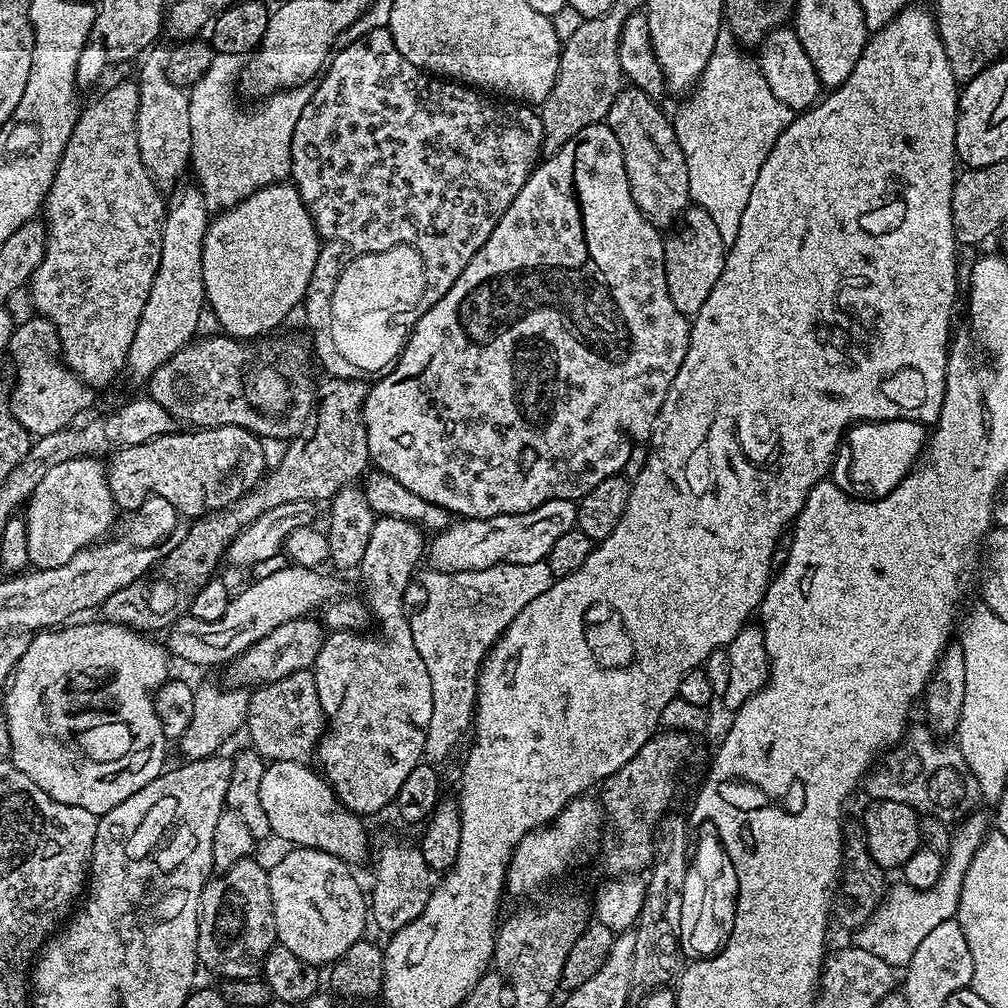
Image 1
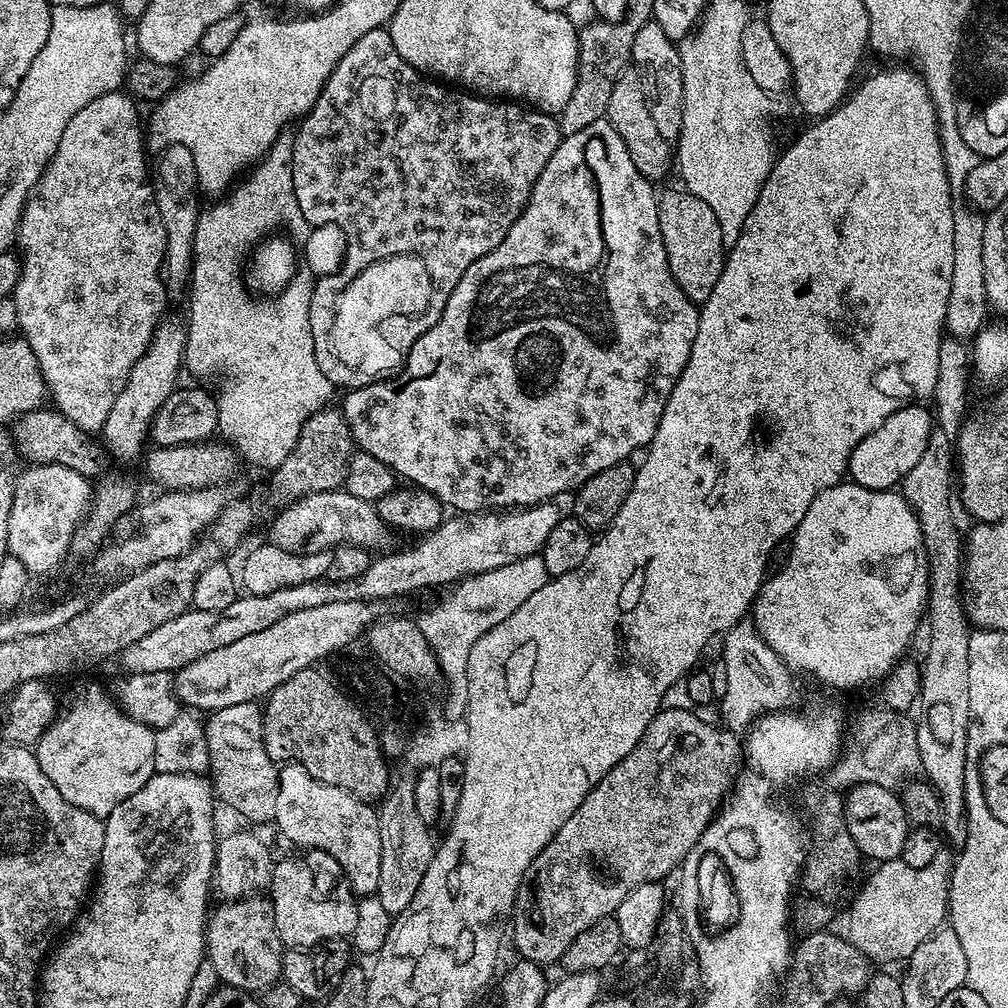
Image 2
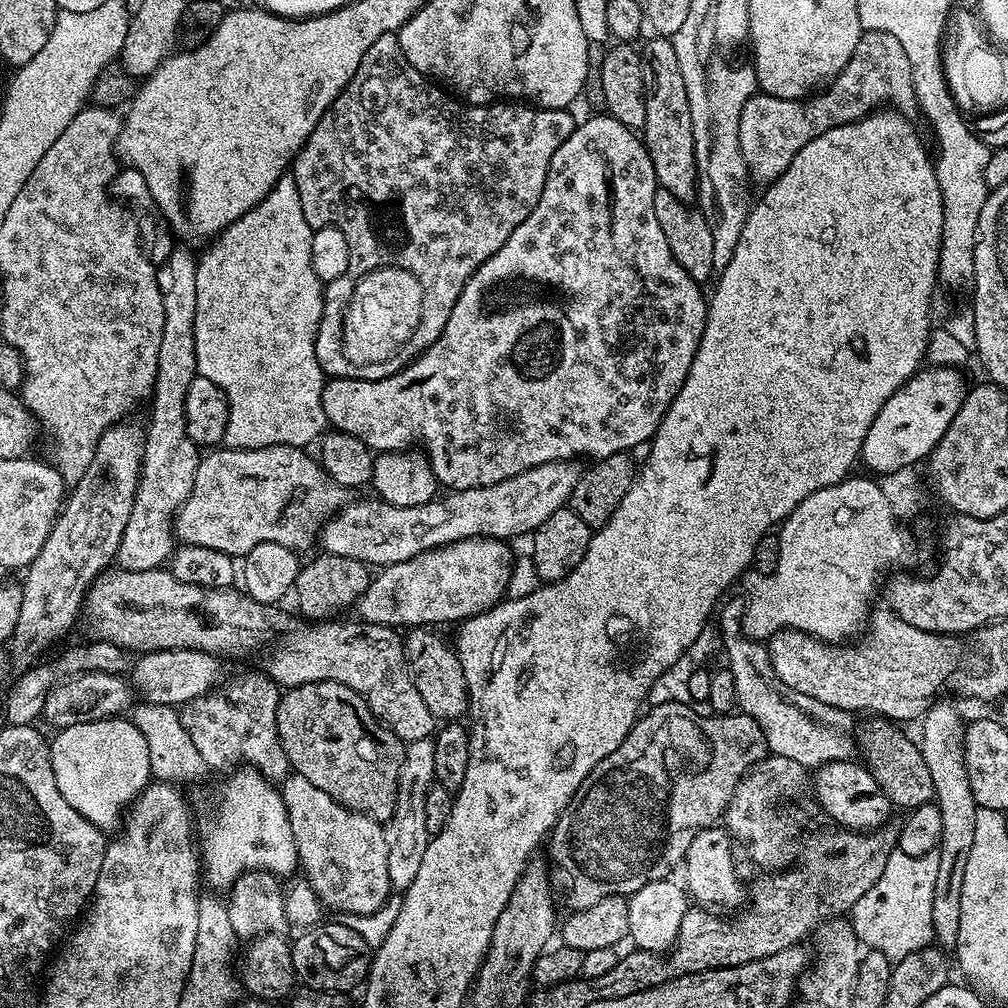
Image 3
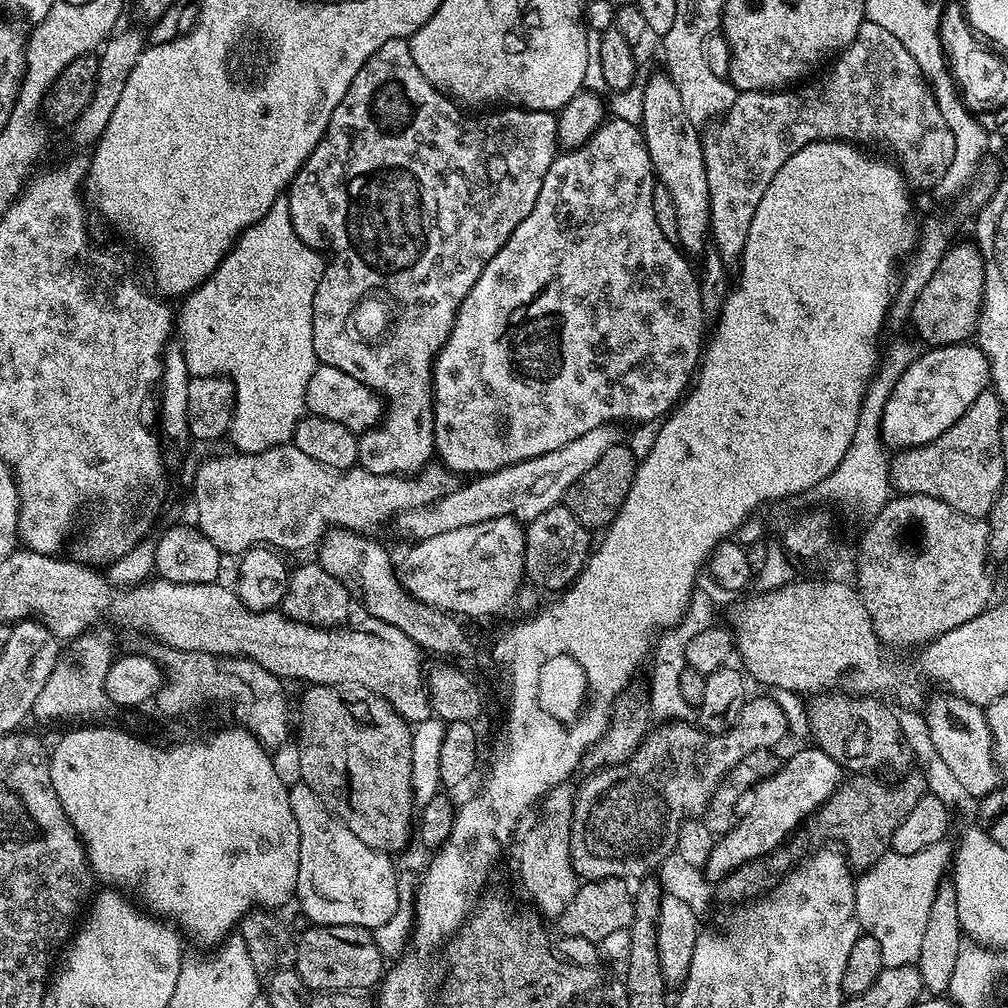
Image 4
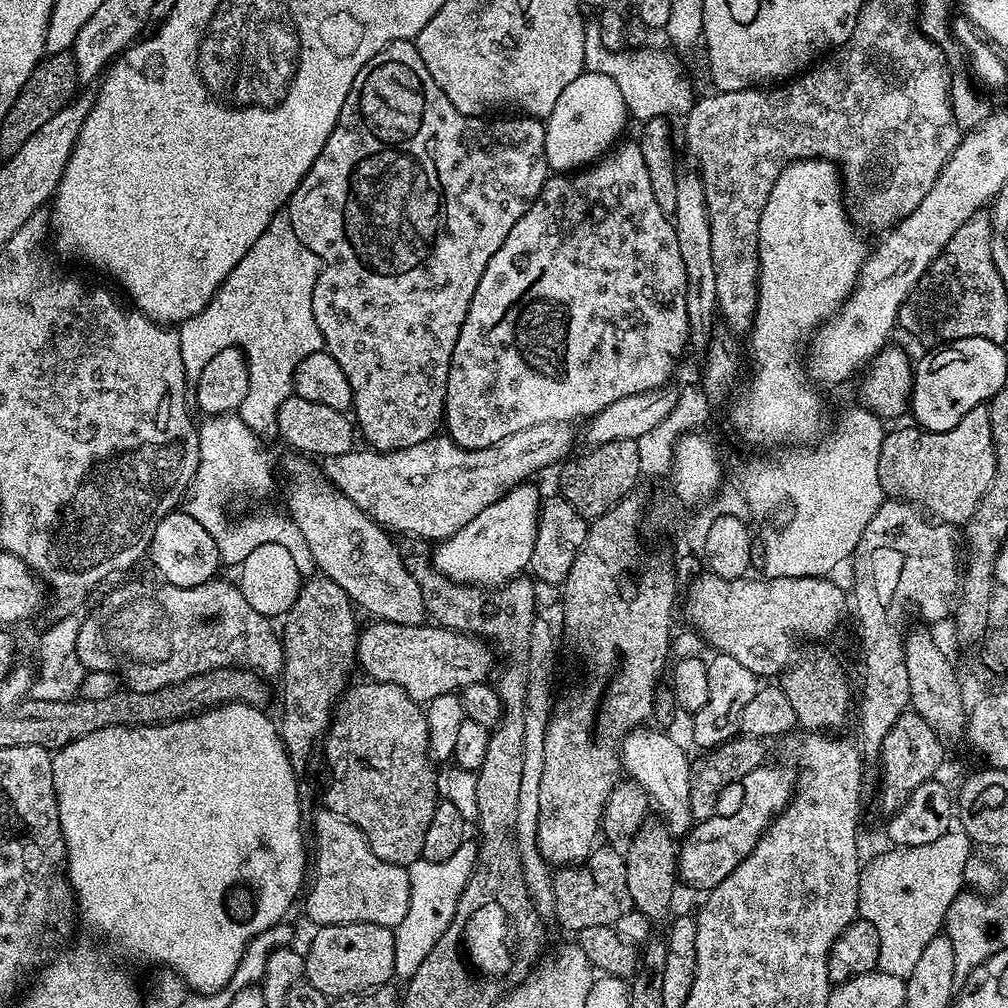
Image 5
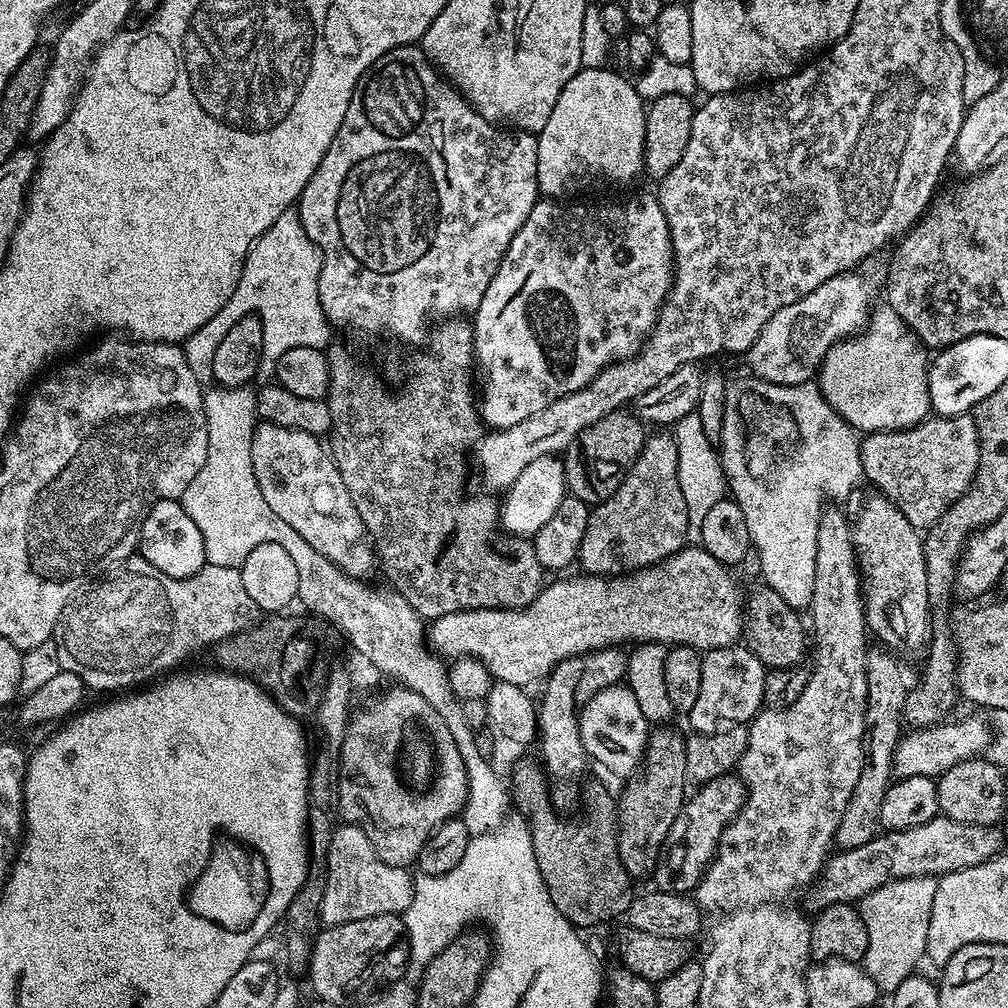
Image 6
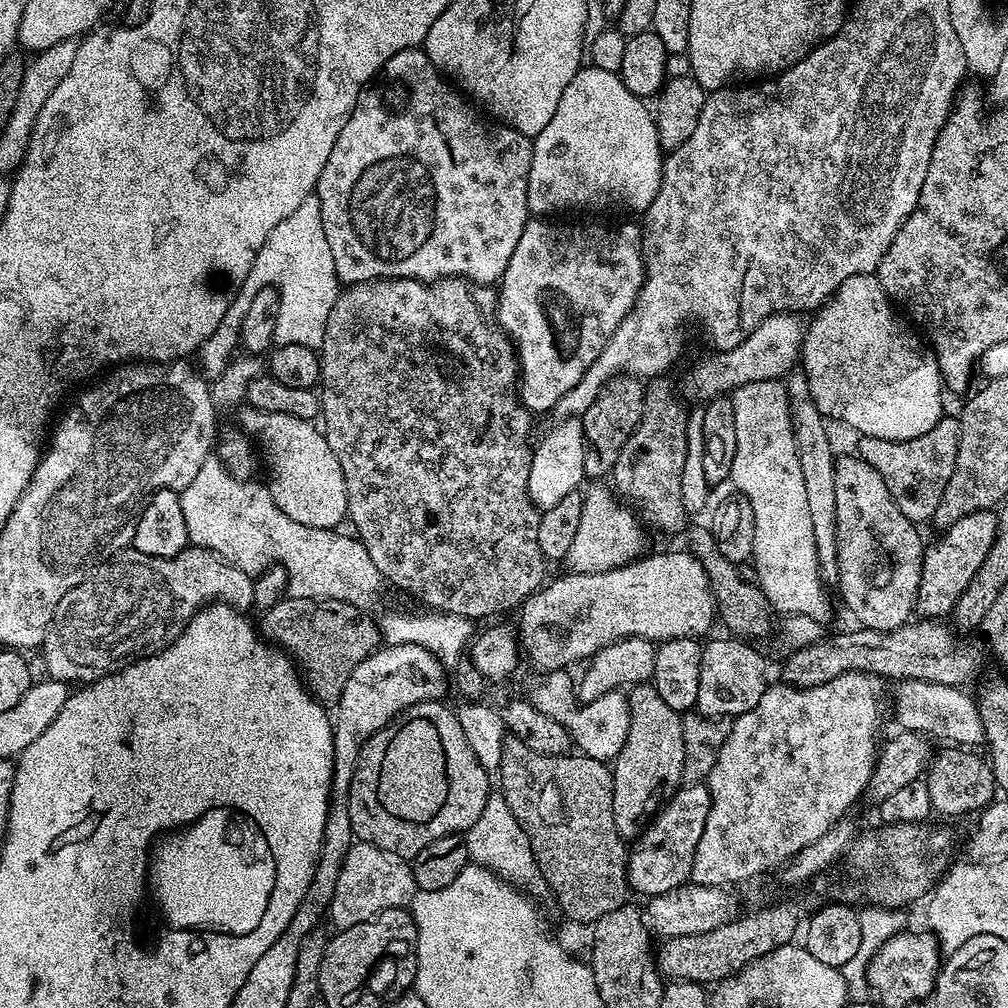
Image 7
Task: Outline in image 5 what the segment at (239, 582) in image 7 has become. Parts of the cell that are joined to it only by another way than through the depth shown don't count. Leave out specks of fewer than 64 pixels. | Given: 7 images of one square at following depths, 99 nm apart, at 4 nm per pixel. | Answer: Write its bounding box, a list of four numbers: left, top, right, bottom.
[77,578,284,692]

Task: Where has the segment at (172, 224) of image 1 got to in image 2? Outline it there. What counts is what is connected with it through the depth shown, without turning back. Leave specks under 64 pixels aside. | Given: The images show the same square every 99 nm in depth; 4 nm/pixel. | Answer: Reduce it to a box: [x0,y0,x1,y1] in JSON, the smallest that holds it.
[102,318,186,460]

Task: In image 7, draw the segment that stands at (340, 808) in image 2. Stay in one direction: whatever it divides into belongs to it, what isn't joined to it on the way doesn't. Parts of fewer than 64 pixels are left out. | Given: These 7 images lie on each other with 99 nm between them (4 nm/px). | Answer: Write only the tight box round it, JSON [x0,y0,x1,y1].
[327,842,417,929]

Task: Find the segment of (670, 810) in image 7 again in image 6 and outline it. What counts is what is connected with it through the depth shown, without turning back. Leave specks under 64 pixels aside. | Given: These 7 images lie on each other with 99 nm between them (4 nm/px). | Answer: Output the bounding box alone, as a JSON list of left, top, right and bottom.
[654,778,745,894]

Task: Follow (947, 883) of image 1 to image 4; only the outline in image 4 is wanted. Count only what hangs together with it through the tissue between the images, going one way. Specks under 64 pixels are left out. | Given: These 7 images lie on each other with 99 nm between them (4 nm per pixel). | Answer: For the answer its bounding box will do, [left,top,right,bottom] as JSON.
[855,840,951,967]

